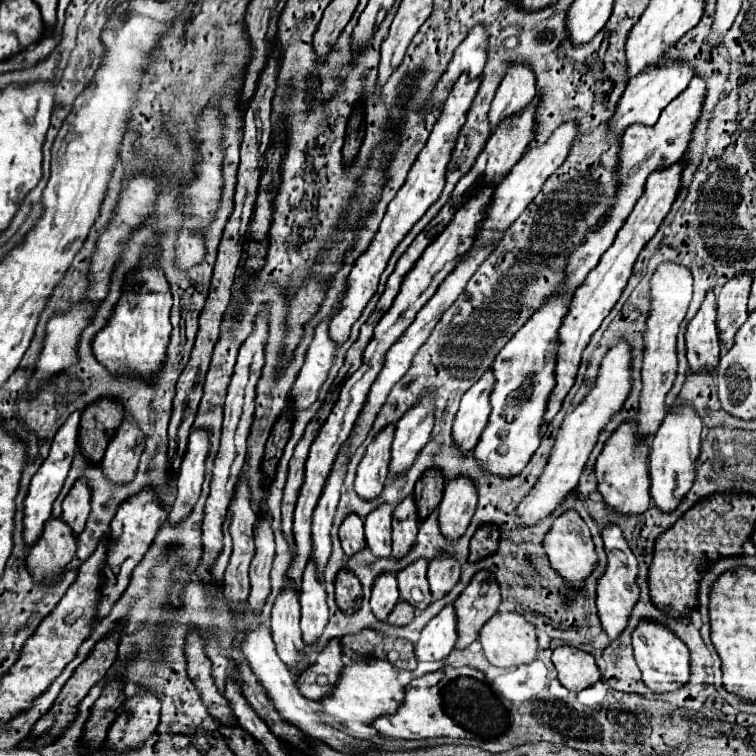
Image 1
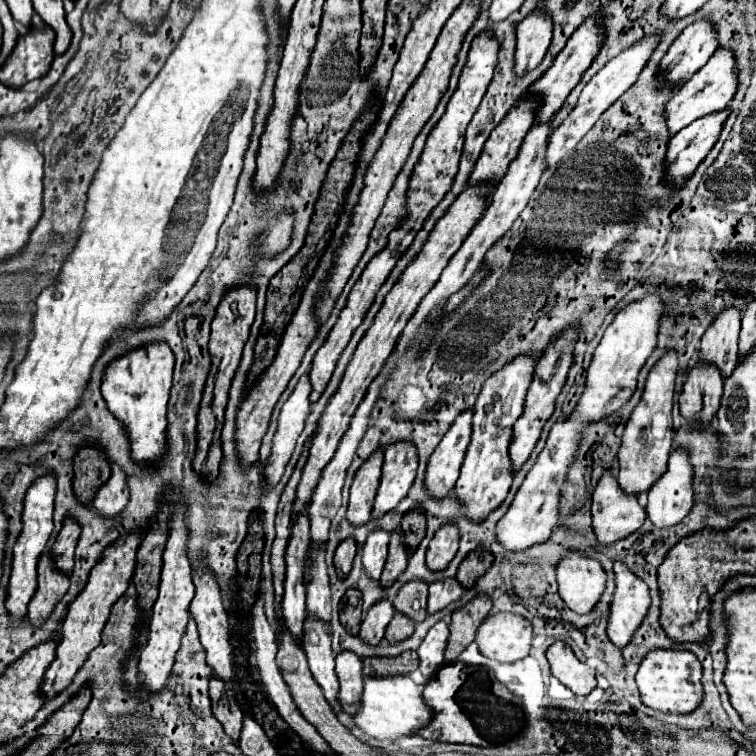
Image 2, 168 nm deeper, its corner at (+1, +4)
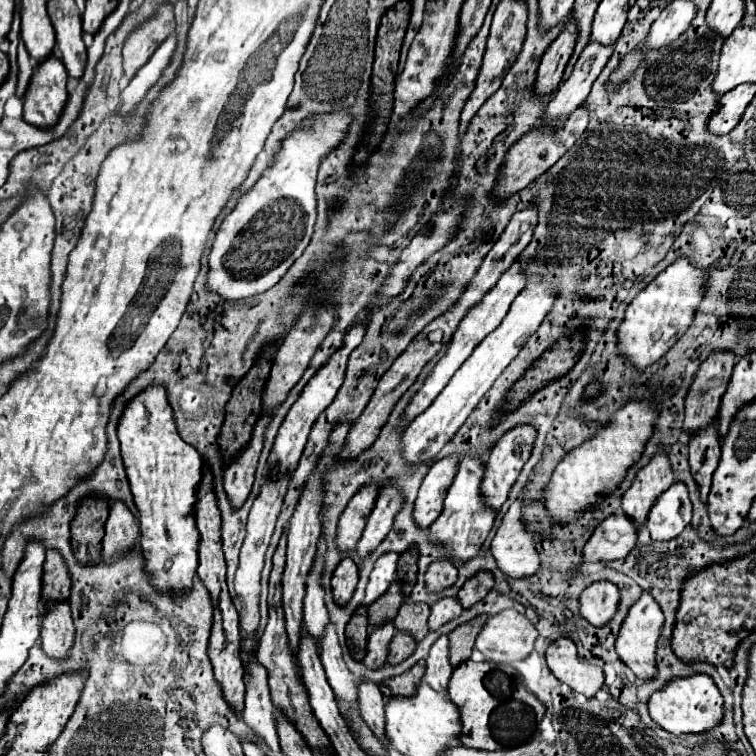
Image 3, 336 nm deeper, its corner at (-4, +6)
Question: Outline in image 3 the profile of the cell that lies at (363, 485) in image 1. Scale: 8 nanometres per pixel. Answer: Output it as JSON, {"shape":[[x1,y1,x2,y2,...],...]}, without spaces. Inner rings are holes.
{"shape":[[369,483,361,487,345,507,337,527,337,547,341,551,357,547,357,541,361,539,365,521,375,505,375,499,377,499,377,483]]}

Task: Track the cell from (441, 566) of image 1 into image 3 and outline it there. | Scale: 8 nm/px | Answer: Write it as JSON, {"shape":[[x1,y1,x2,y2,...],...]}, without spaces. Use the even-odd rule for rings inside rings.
{"shape":[[443,597,437,603,431,605,431,615,429,615,429,629,435,631,439,629,443,623,451,621,453,617,459,617,463,611,461,603,457,597]]}

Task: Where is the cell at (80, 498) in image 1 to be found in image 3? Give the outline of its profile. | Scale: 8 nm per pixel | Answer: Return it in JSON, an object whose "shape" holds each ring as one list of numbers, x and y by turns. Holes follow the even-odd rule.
{"shape":[[47,549,47,559,43,565,43,599,45,601,65,601,69,599,71,575,67,563,59,551]]}

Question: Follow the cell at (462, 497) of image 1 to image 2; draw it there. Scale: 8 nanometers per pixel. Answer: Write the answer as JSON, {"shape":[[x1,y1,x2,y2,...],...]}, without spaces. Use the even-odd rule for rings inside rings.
{"shape":[[444,525,438,529,438,535,428,545,426,551,426,567,430,571,444,571,446,565,454,559,456,549,458,549,458,529,454,525]]}

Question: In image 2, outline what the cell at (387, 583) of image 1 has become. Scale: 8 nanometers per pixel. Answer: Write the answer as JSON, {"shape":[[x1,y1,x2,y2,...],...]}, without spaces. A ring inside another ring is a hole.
{"shape":[[382,599,376,605,372,605,360,627,362,641,366,645,378,645,384,637,386,625,392,621,392,617,394,617,394,607,390,601]]}

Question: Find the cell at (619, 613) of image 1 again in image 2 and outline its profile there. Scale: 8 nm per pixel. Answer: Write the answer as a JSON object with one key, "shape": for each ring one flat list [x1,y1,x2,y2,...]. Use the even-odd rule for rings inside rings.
{"shape":[[614,563,614,573,616,591,610,605,608,637,618,649,624,649,632,641,636,629,642,625,652,601,648,595,648,585,638,581,638,577,634,577,626,565]]}

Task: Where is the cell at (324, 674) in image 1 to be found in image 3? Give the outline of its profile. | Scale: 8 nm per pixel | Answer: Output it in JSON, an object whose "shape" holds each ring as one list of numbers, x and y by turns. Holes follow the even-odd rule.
{"shape":[[363,679,357,685,357,705,359,705,361,717,371,727,371,731,377,737,383,737,383,729,385,729,385,725,383,725,383,719,385,719,383,693,369,679]]}

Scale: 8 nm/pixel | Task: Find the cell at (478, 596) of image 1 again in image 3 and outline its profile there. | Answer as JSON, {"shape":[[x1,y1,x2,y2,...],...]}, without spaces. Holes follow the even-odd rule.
{"shape":[[477,615,475,619,459,625,455,631,449,633,449,641,451,641,451,665,457,667,459,663,467,661,471,657,471,649,475,645,475,639,479,635,479,631,483,629,487,621,487,615]]}

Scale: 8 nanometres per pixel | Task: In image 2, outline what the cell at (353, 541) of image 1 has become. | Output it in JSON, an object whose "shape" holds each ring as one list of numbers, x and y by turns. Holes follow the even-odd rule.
{"shape":[[342,541,336,549,336,555,334,555,334,567,336,567,336,575,340,579,348,577,350,571,352,571,352,561,354,561,354,555,356,555,356,545,354,541]]}

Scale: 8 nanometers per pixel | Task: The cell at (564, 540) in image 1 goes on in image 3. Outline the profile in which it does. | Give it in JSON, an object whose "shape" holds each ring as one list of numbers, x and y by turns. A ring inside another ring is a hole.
{"shape":[[595,581,579,595,579,611,591,625,605,625,619,605,619,591,611,581]]}

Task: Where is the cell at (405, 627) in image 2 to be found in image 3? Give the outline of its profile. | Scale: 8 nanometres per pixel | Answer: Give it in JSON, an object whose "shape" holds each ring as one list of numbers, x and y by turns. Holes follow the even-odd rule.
{"shape":[[397,631,391,645,389,645,389,657,387,661,389,663,399,663,403,661,405,657,409,657,413,651,415,651,415,645,417,641,411,639,411,635,407,635,405,631]]}

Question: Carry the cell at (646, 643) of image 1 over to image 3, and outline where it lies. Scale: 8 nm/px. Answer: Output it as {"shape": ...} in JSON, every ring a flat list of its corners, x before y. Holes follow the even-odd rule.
{"shape":[[695,673,687,677,675,677,665,683,659,691,649,697,651,719,673,735,681,733,701,733,709,731,721,723,723,717,723,697,707,673]]}

